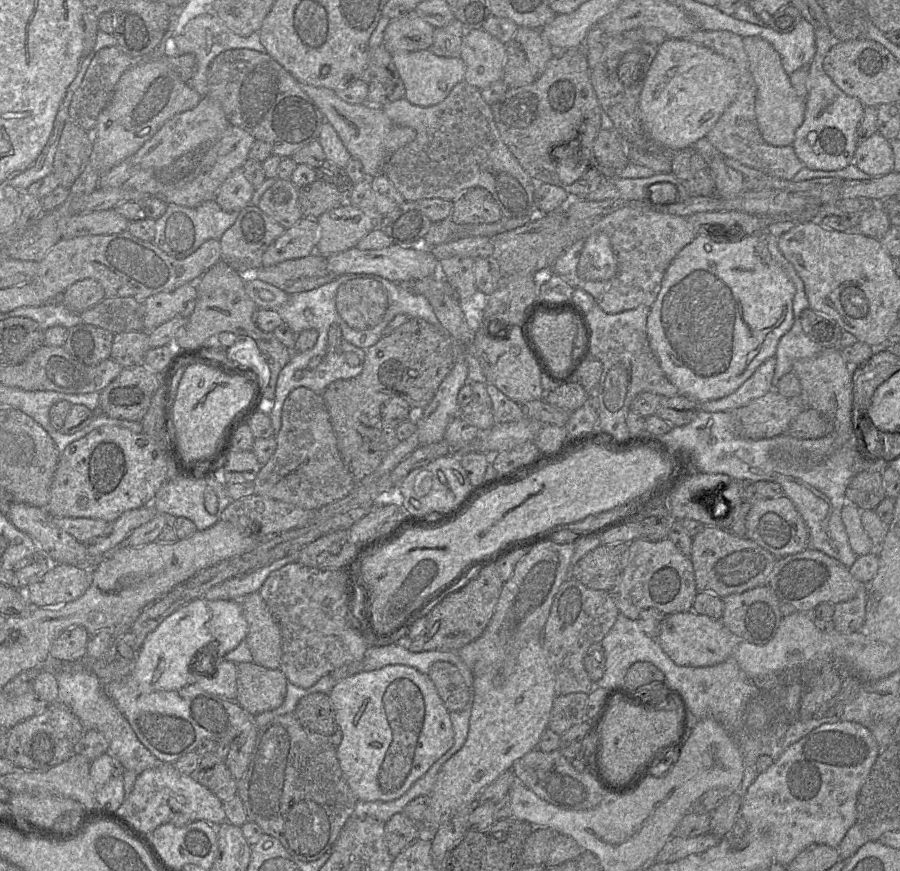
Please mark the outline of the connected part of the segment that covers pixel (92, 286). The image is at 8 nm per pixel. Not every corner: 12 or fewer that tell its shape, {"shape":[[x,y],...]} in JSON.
{"shape":[[87,278],[55,300],[80,314],[105,298],[102,285]]}

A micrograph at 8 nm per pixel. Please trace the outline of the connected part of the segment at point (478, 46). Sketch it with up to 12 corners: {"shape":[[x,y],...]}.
{"shape":[[468,29],[464,81],[483,90],[501,80],[506,46]]}

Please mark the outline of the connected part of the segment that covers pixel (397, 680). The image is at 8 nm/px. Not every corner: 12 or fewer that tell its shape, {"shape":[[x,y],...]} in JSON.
{"shape":[[362,671],[328,695],[358,801],[400,798],[454,743],[429,676]]}

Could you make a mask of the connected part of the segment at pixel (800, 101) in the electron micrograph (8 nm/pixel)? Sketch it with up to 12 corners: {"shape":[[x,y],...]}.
{"shape":[[757,36],[743,41],[757,88],[762,138],[792,146],[806,100],[779,53]]}

